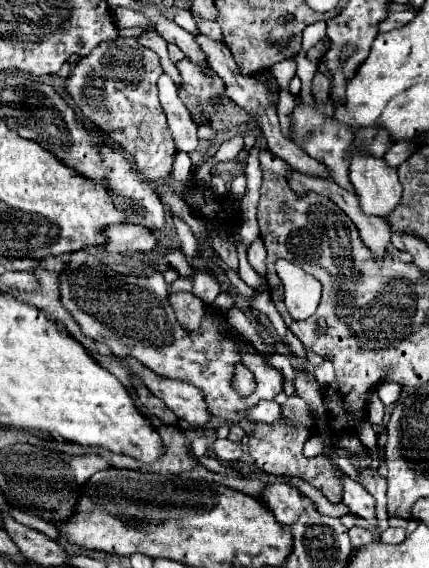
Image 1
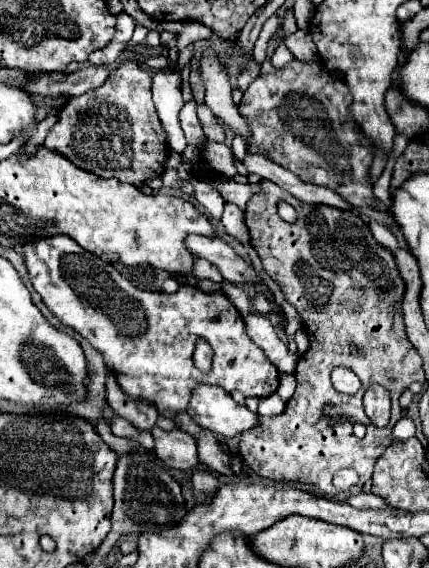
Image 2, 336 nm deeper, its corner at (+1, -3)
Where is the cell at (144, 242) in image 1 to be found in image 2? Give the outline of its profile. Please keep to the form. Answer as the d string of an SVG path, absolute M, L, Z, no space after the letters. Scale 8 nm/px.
M187 235L185 245L195 257L203 257L211 261L231 283L255 283L261 281L255 269L245 263L227 243L219 237L205 237L205 235Z

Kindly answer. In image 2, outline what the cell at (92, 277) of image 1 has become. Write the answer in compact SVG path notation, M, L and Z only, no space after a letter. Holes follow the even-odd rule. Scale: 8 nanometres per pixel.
M55 235L55 237L49 237L49 239L39 239L39 241L31 243L31 245L25 245L23 251L25 251L25 263L27 263L29 279L31 279L33 287L35 287L35 291L41 295L43 303L49 307L49 311L51 311L63 325L73 327L73 329L75 329L77 333L81 333L95 349L101 351L105 363L109 365L111 373L113 373L115 379L117 379L117 385L119 385L129 397L133 397L133 399L145 399L145 401L149 401L149 403L153 403L153 405L159 409L159 415L163 415L163 417L167 417L167 419L173 419L173 417L177 415L177 413L175 413L176 411L187 409L189 395L191 395L191 391L193 391L193 387L195 387L197 383L219 385L219 387L223 387L227 393L231 393L231 391L241 391L245 397L269 397L271 393L277 391L277 387L279 387L279 373L277 373L277 367L273 367L273 363L271 363L269 359L265 359L265 353L247 337L245 325L243 325L243 317L241 317L241 313L235 309L235 305L229 301L229 297L227 297L225 293L221 293L221 291L217 291L217 293L203 293L201 289L197 289L197 287L193 287L193 285L181 285L179 291L175 291L175 293L141 291L141 289L137 289L131 281L127 281L111 263L105 263L103 259L99 259L99 257L87 253L85 249L81 249L81 247L79 247L71 237L67 237L67 235ZM197 337L207 339L207 341L211 343L211 347L213 347L213 369L207 371L207 373L199 371L199 369L195 367L195 363L193 363L193 347L195 347Z

